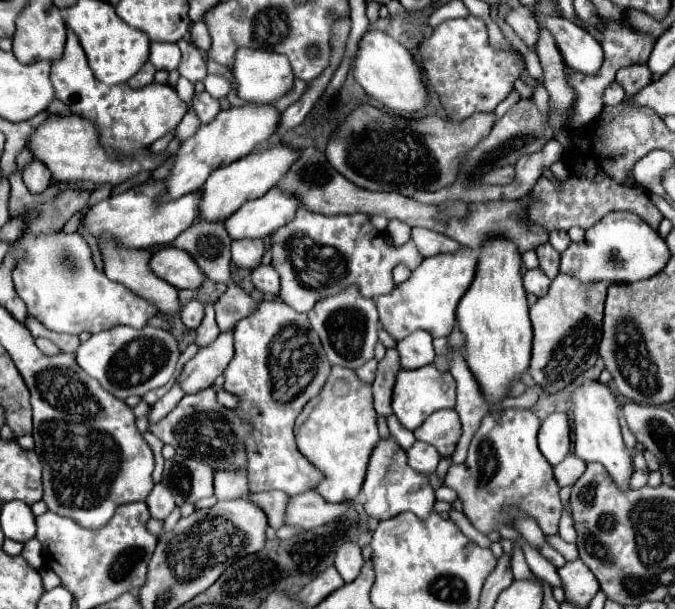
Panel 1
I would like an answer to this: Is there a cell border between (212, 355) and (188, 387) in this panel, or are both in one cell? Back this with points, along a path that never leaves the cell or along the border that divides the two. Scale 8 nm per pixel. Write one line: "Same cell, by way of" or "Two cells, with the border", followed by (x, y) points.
Same cell, by way of (205, 373)

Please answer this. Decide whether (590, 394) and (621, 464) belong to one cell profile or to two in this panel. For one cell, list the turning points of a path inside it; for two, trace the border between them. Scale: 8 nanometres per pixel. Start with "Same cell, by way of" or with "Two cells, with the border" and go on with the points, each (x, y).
Same cell, by way of (606, 448)

